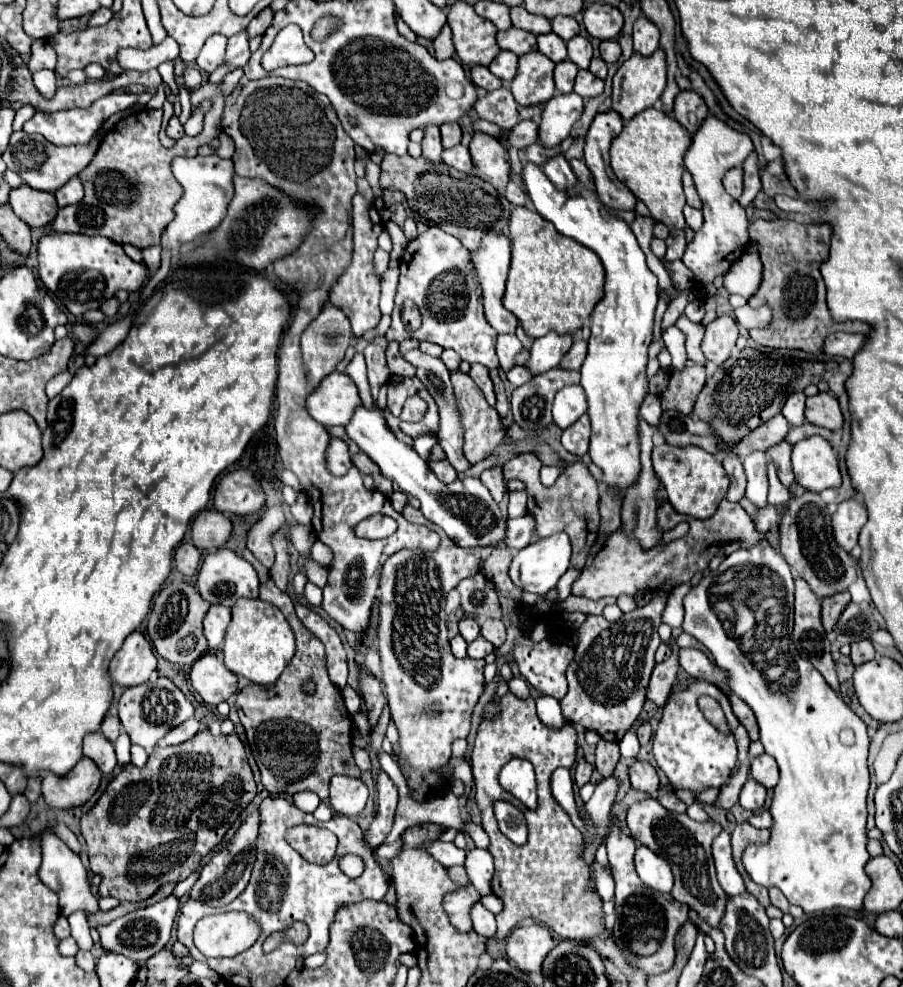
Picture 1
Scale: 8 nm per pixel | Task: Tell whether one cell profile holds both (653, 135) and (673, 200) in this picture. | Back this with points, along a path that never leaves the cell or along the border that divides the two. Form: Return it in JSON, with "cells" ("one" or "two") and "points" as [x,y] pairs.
{"cells":"one","points":[[661,167]]}

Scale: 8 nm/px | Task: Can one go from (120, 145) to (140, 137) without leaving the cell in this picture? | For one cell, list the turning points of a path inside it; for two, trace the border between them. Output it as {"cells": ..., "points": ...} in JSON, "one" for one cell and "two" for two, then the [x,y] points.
{"cells":"one","points":[[128,137]]}

